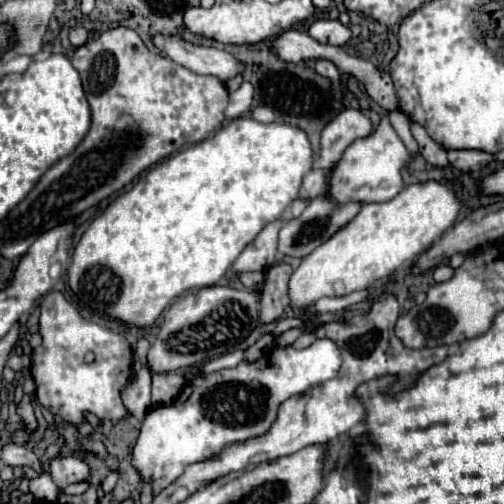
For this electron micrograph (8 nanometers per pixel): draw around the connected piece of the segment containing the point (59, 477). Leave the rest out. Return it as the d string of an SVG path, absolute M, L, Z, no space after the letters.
M70 455L70 457L58 457L50 465L50 475L58 487L66 487L72 483L80 483L88 477L90 467L84 459Z

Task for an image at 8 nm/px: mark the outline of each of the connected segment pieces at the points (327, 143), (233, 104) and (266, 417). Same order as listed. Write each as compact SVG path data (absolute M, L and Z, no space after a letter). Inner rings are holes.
M346 109L330 125L322 129L320 135L320 157L314 161L314 169L332 169L340 159L342 151L358 137L372 133L370 119L366 119L358 109Z
M242 83L242 87L234 93L230 93L230 103L226 107L226 117L228 119L238 119L252 109L252 97L254 97L254 87L250 83Z
M318 339L300 351L294 347L270 349L254 363L242 361L232 369L200 375L170 405L154 407L144 417L140 437L132 451L132 465L138 469L142 481L150 483L154 493L158 493L178 479L188 465L212 457L228 443L268 431L282 401L336 377L340 363L338 345L330 339Z

